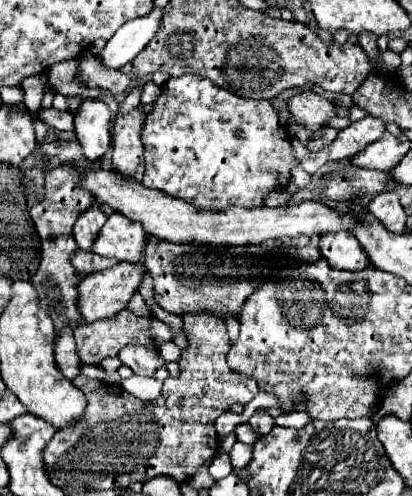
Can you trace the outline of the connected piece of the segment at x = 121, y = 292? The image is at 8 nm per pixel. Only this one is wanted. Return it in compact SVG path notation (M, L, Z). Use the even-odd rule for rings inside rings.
M118 263L112 269L104 269L100 273L92 273L88 277L82 279L80 287L78 287L78 309L84 317L86 323L94 323L98 319L106 319L106 317L114 317L118 315L122 309L126 309L128 301L132 299L132 295L140 289L142 279L146 275L146 267L144 265L134 265L134 263Z

